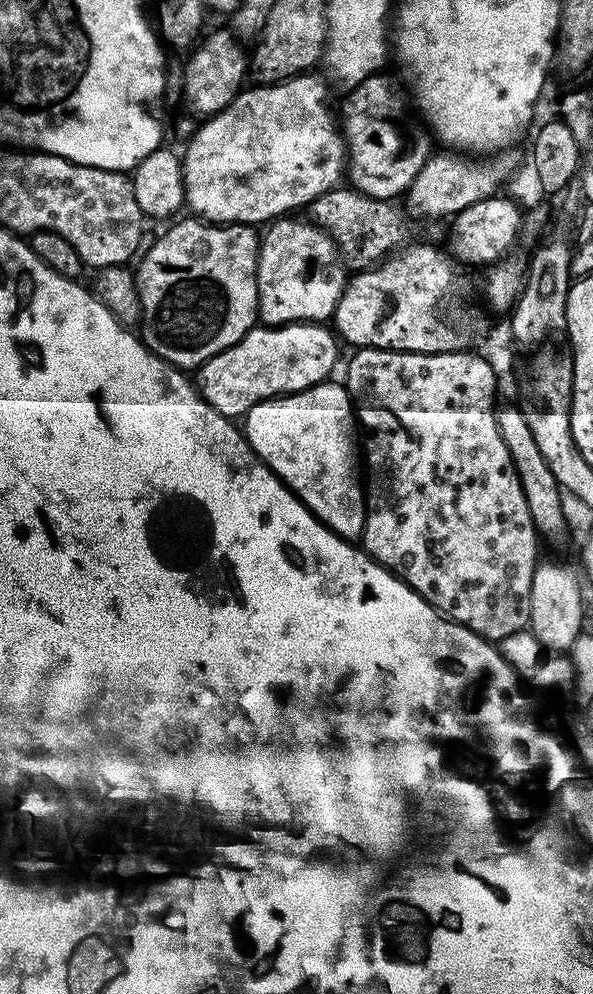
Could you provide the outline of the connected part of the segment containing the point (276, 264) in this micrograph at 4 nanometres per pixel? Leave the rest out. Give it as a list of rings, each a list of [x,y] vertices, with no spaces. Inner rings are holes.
[[[285,214],[271,221],[258,240],[256,310],[259,323],[264,326],[327,321],[344,292],[345,265],[337,253],[336,243],[311,219],[295,220],[294,217]]]

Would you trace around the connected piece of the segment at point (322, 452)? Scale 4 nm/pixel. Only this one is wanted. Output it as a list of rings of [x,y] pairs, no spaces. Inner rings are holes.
[[[325,382],[323,384],[316,384],[314,387],[307,388],[301,392],[285,394],[271,400],[261,400],[260,403],[254,405],[243,417],[242,431],[245,440],[247,440],[248,445],[252,447],[253,452],[259,456],[260,461],[262,461],[266,467],[269,468],[327,528],[330,529],[330,531],[342,537],[346,542],[356,542],[359,541],[364,534],[364,488],[362,487],[361,473],[359,476],[359,474],[356,473],[355,466],[352,465],[352,424],[354,428],[354,409],[352,400],[348,397],[348,389],[344,387],[343,383],[332,383],[333,382]]]

